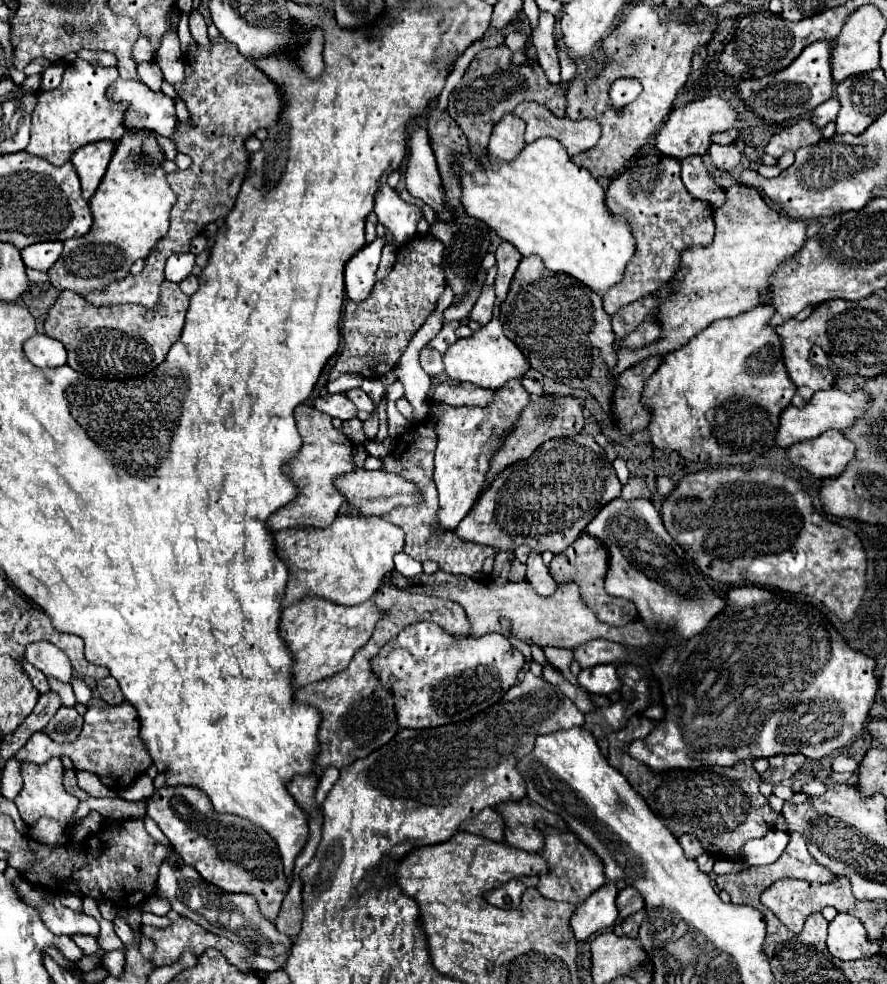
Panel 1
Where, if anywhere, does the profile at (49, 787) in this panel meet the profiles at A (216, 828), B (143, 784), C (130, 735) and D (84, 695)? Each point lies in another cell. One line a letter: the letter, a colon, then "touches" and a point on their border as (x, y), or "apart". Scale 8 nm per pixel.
A: apart
B: apart
C: touches (39, 764)
D: apart

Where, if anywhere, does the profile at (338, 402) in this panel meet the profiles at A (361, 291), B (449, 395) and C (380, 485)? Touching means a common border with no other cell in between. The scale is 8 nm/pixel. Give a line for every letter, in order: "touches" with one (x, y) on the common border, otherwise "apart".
A: apart
B: apart
C: apart

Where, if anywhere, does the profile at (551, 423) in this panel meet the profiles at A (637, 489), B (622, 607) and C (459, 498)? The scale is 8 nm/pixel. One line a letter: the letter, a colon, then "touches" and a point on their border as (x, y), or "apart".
A: apart
B: apart
C: touches (505, 441)

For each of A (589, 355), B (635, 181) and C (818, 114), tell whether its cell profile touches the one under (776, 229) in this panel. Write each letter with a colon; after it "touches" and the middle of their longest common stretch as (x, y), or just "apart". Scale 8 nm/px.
A: touches (614, 366)
B: touches (696, 246)
C: apart

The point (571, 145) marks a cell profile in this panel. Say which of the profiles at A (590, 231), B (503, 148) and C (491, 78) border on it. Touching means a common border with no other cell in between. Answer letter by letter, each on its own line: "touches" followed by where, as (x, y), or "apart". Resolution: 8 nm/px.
A: touches (554, 139)
B: touches (525, 126)
C: touches (542, 105)

